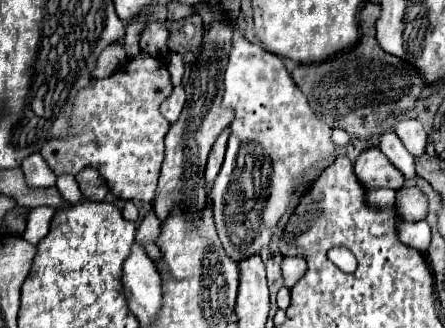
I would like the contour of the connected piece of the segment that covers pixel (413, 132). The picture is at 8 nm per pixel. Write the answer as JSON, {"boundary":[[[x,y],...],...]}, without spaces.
{"boundary":[[[405,119],[405,121],[399,121],[393,129],[399,135],[399,139],[403,141],[405,149],[413,157],[421,157],[421,153],[425,153],[427,131],[423,129],[421,121],[417,121],[417,119]]]}

